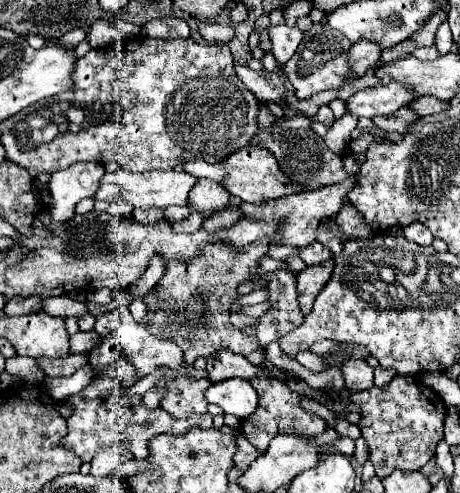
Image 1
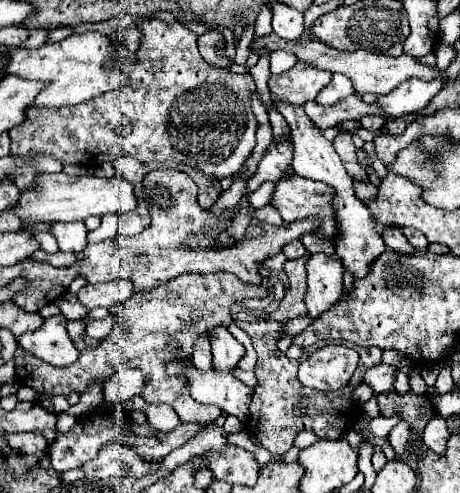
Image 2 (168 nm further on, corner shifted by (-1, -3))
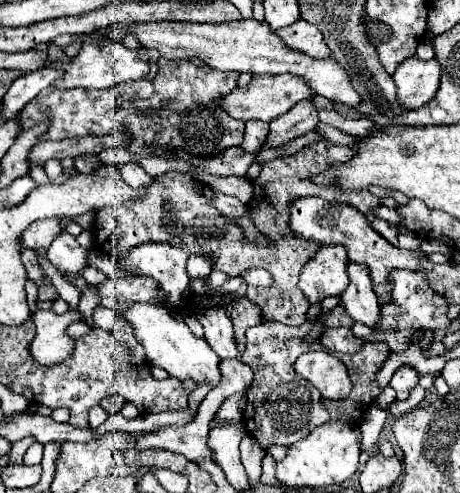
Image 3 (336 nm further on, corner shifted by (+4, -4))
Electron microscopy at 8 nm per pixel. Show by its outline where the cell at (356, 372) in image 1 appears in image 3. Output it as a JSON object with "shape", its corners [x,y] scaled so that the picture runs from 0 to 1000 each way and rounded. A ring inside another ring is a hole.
{"shape":[[[872,742],[872,746],[863,746],[863,755],[854,759],[846,783],[850,783],[854,791],[889,791],[889,795],[893,795],[893,791],[907,783],[907,775],[911,775],[911,755],[898,751],[893,742]]]}

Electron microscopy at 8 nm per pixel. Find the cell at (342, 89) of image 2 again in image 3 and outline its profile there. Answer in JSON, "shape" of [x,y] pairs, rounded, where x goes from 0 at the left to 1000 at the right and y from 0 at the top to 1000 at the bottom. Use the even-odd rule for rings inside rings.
{"shape":[[[680,199],[654,203],[620,235],[589,243],[589,252],[585,252],[589,268],[580,276],[585,280],[580,296],[602,300],[641,276],[654,276],[672,264],[685,264],[689,252],[693,252],[693,231],[689,231],[689,215],[685,215]]]}

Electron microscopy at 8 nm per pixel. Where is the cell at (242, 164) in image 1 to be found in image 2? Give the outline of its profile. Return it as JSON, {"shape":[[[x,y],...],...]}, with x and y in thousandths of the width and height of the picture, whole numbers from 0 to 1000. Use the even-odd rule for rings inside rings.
{"shape":[[[635,355],[635,359],[613,359],[600,371],[600,387],[596,387],[596,400],[591,400],[587,412],[604,424],[613,444],[626,448],[626,452],[683,440],[696,452],[691,465],[683,469],[683,477],[691,485],[704,485],[704,489],[726,489],[735,469],[730,469],[730,436],[726,436],[726,424],[722,424],[722,404],[726,404],[726,383],[717,375]]]}

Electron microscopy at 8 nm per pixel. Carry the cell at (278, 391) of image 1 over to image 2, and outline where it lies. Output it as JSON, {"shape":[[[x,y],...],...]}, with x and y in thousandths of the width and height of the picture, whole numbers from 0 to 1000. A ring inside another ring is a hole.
{"shape":[[[596,647],[557,651],[557,655],[535,655],[535,651],[513,651],[513,655],[522,659],[522,667],[530,667],[548,684],[548,700],[561,716],[561,732],[557,732],[561,781],[552,785],[552,797],[548,797],[543,850],[535,854],[530,870],[543,874],[596,923],[617,923],[635,907],[652,874],[678,874],[696,890],[743,886],[743,878],[783,846],[783,826],[765,813],[765,793],[787,777],[796,748],[830,736],[830,708],[770,704],[783,716],[783,736],[757,785],[748,785],[748,793],[735,793],[735,797],[700,797],[700,793],[661,785],[643,765],[652,736],[626,728],[604,708],[604,692],[617,675],[617,655],[604,655]]]}

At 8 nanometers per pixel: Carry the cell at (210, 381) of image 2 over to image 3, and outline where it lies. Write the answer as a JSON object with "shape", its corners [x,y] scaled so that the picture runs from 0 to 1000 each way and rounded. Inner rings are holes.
{"shape":[[[289,617],[272,645],[289,657],[293,682],[311,698],[320,714],[320,730],[328,742],[346,742],[367,755],[367,763],[402,775],[420,771],[424,779],[454,779],[472,783],[480,775],[480,751],[476,751],[476,722],[463,718],[454,698],[441,686],[424,686],[398,645],[389,637],[367,637],[363,625],[337,621],[337,617]]]}

